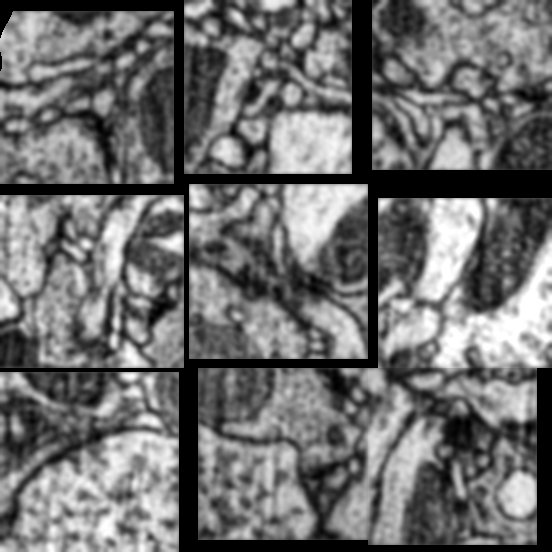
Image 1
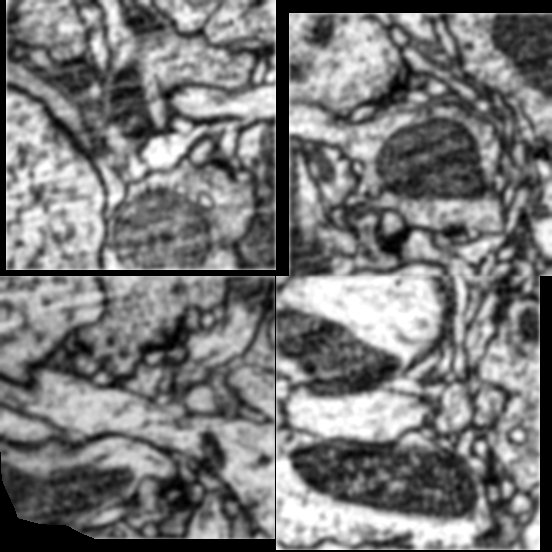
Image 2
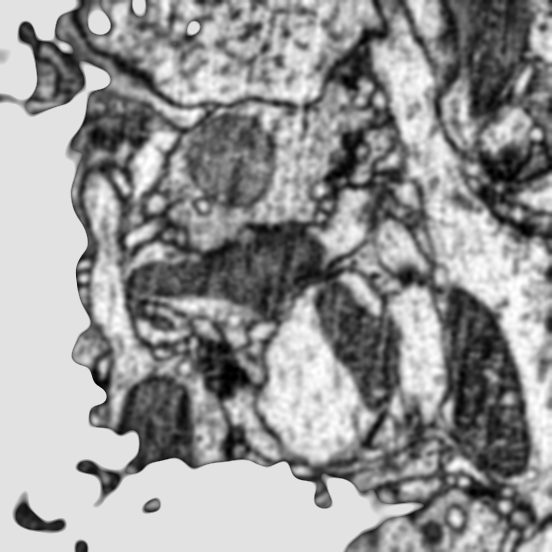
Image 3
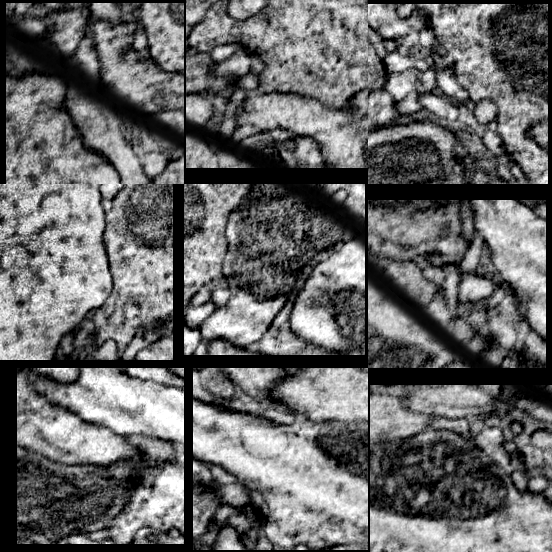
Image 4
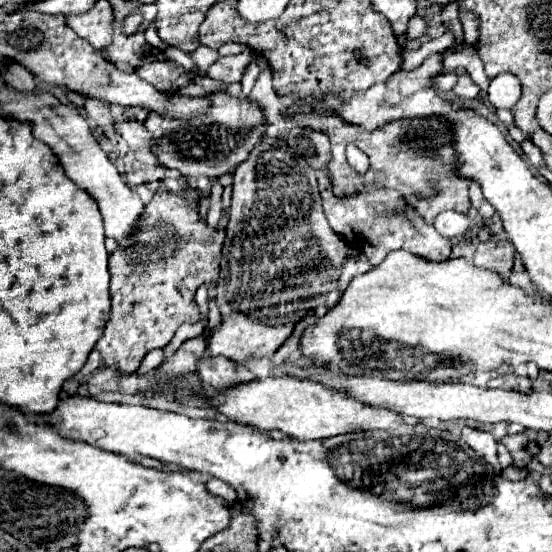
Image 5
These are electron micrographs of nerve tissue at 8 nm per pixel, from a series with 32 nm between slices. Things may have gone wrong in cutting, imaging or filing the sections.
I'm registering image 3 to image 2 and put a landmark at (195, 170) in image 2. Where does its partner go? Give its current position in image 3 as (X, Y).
(169, 197)

